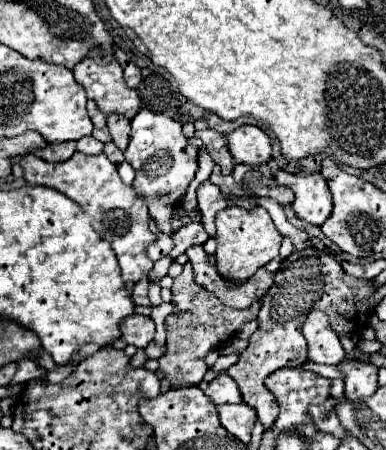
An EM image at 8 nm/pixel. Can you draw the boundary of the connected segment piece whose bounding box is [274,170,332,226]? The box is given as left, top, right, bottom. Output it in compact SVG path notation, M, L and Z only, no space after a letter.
M278 170L274 174L278 184L292 188L296 194L294 198L294 212L298 218L322 226L322 222L332 212L332 194L328 192L328 182L320 172L314 174L292 174L286 170Z

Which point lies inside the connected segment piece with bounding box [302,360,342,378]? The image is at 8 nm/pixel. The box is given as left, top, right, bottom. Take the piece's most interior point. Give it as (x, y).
(327, 371)

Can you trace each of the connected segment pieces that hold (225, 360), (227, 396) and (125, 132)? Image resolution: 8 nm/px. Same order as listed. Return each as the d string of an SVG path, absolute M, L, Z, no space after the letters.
M232 354L232 356L220 356L220 358L210 366L210 370L212 370L212 372L226 372L236 360L238 360L236 354Z
M218 374L208 388L204 390L206 396L212 398L214 404L234 404L234 402L242 402L242 396L238 392L236 382L228 376L228 374Z
M110 114L108 116L108 130L112 134L112 142L120 150L126 150L128 138L130 138L130 120L120 116L120 114Z

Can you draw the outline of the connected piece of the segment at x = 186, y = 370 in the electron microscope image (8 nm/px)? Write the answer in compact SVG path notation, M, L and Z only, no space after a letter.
M190 262L184 264L182 274L174 280L172 304L178 306L180 312L166 316L166 332L168 332L166 354L158 358L160 370L170 380L172 388L200 384L202 376L208 370L208 364L204 360L206 354L212 348L220 348L222 344L226 344L246 322L256 320L258 310L260 310L260 300L254 300L248 308L242 308L242 310L224 306L212 292L208 292L206 288L194 282L194 272L192 272Z

